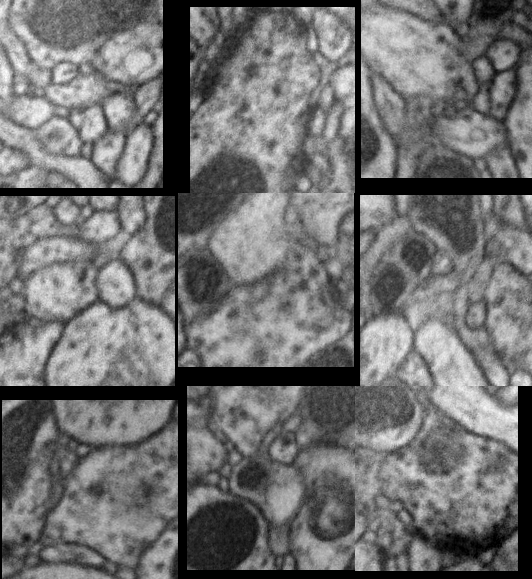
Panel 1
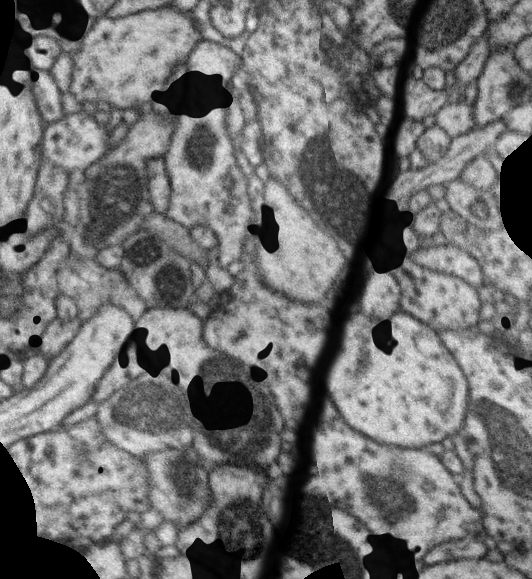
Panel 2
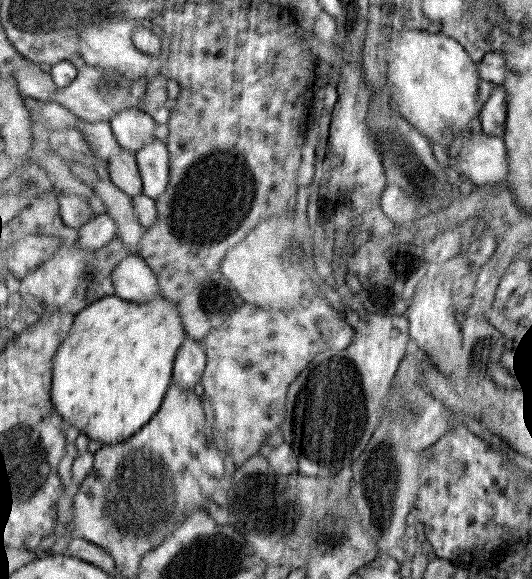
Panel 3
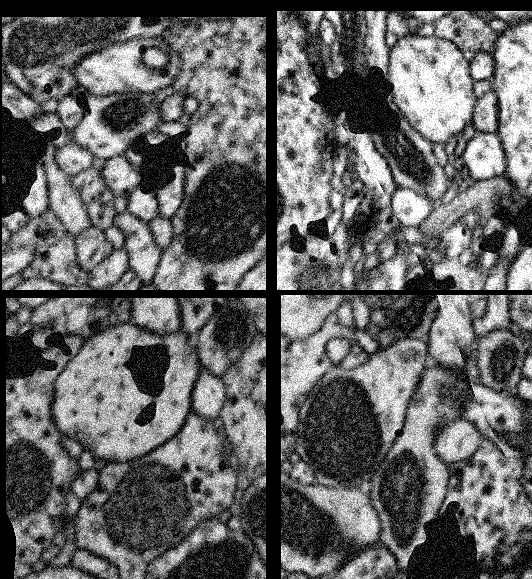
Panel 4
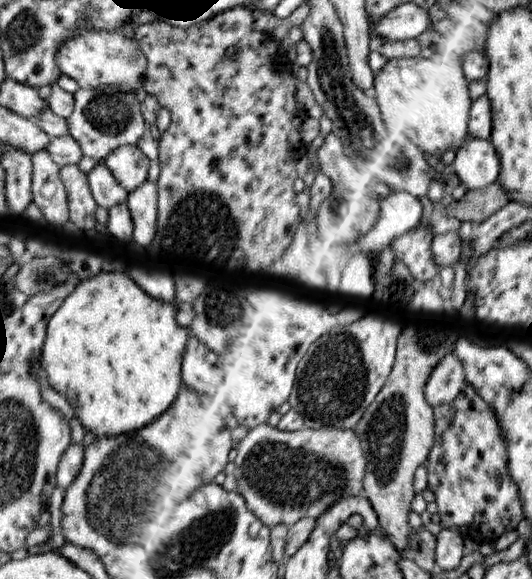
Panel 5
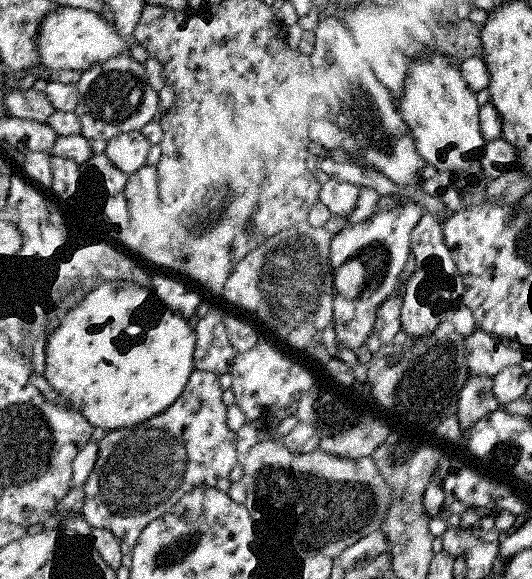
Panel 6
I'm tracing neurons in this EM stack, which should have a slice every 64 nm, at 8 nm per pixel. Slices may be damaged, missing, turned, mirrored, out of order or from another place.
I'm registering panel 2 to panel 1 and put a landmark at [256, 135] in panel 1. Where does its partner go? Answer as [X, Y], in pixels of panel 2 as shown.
[307, 117]

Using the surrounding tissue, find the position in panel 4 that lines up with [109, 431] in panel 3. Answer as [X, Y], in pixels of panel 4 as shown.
[117, 450]

